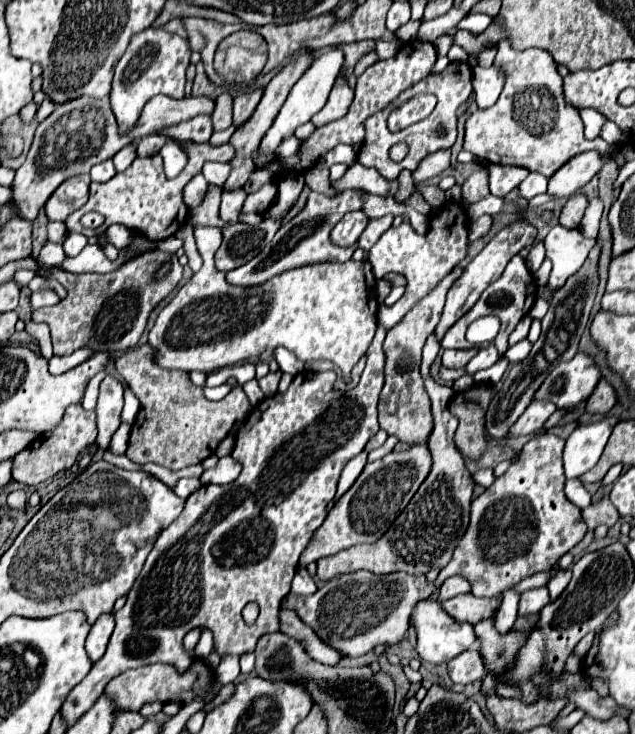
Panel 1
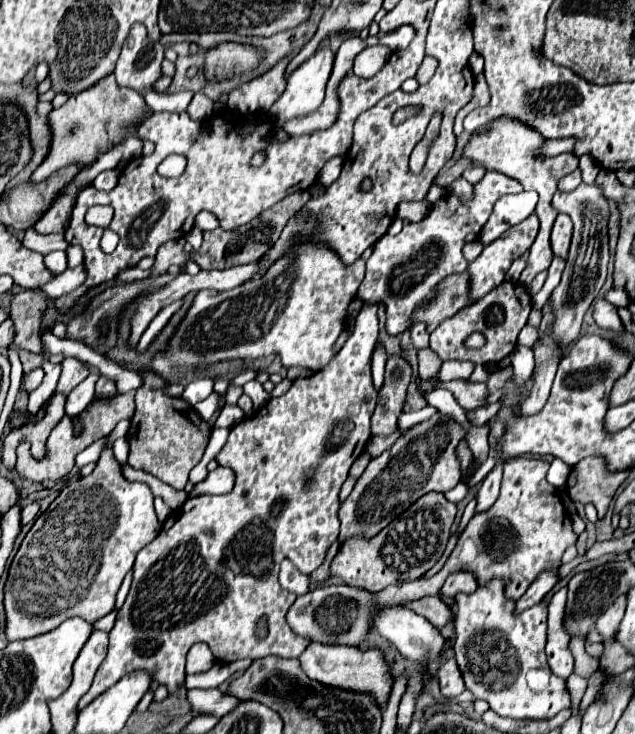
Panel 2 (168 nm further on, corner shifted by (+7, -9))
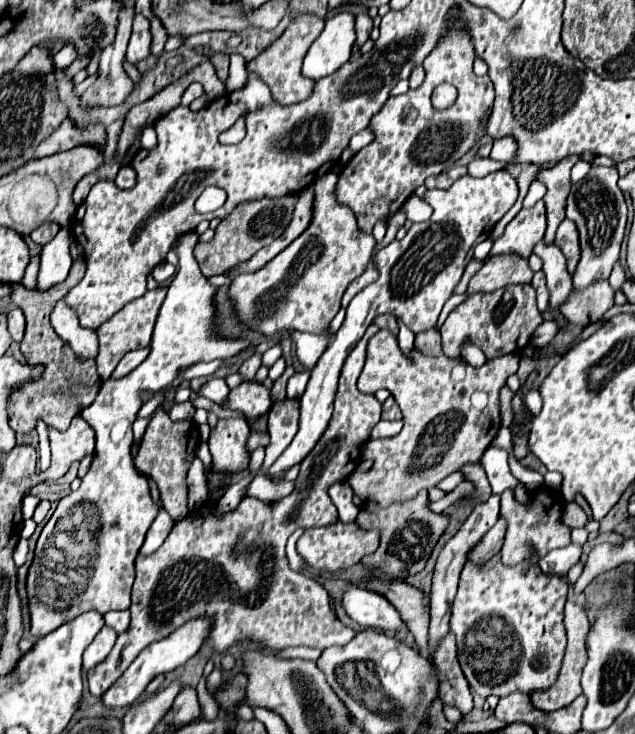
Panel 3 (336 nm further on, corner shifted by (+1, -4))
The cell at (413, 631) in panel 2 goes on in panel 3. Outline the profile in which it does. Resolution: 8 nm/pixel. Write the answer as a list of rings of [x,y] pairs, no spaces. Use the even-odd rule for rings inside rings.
[[[350,587],[344,593],[346,613],[362,627],[376,627],[382,631],[406,629],[400,611],[380,593],[362,587]]]

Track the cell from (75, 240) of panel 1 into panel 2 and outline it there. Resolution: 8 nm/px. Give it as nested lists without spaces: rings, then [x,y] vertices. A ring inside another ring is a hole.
[[[56,250],[56,252],[48,252],[46,256],[44,256],[44,264],[46,264],[46,268],[54,274],[54,276],[58,276],[58,274],[62,274],[64,270],[66,270],[66,266],[68,266],[68,260],[66,260],[66,252],[62,252],[62,250]]]

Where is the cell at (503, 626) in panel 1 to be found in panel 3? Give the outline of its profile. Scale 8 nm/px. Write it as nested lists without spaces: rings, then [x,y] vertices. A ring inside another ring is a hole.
[[[572,543],[570,547],[562,547],[562,549],[550,551],[550,553],[544,557],[544,561],[538,563],[538,565],[540,565],[540,569],[542,569],[544,573],[564,577],[564,575],[570,571],[570,567],[574,567],[574,565],[578,563],[580,551],[582,551],[582,547]]]

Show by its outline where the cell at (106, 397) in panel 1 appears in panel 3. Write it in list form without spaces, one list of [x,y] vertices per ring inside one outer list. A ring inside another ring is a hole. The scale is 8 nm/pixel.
[[[144,347],[144,349],[136,349],[136,351],[130,351],[130,353],[126,353],[124,357],[122,357],[122,361],[118,363],[118,367],[114,369],[114,373],[112,373],[112,377],[114,379],[120,379],[120,377],[124,377],[124,375],[128,375],[132,369],[136,369],[144,359],[146,359],[146,355],[148,355],[150,351],[148,351],[148,347]]]

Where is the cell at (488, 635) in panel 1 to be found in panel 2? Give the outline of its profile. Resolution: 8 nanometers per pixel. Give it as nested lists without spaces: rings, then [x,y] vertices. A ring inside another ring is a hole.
[[[496,578],[478,586],[472,594],[458,594],[456,596],[456,638],[454,638],[454,658],[466,682],[466,688],[480,700],[486,700],[490,708],[506,718],[552,718],[560,710],[570,708],[570,694],[564,688],[564,678],[550,676],[550,684],[544,690],[532,690],[526,682],[526,672],[532,668],[546,668],[546,616],[548,616],[548,602],[540,602],[520,614],[514,612],[516,602],[504,598],[504,586],[508,582]]]

